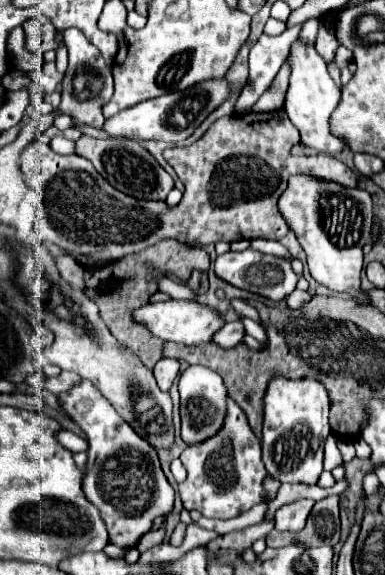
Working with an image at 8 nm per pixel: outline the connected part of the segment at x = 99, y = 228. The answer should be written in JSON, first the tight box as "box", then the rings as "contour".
{"box":[20,111,356,259],"contour":[[[270,111],[270,113],[246,113],[246,115],[228,115],[228,117],[222,117],[218,121],[214,121],[208,131],[196,141],[192,143],[190,147],[170,147],[164,151],[164,159],[166,161],[184,161],[184,197],[182,201],[172,209],[168,207],[164,201],[146,201],[146,199],[136,199],[136,197],[130,197],[118,189],[114,189],[108,181],[104,181],[104,177],[98,175],[98,171],[92,167],[92,163],[84,157],[78,157],[78,155],[60,155],[60,153],[54,153],[48,145],[40,143],[40,141],[34,141],[30,143],[22,153],[20,153],[20,167],[24,167],[24,171],[28,173],[28,179],[26,179],[26,185],[28,185],[28,197],[36,209],[36,223],[34,223],[34,229],[38,231],[38,235],[44,235],[48,239],[52,239],[60,249],[64,249],[68,255],[74,255],[74,257],[92,257],[92,259],[120,259],[124,255],[130,255],[130,253],[138,253],[146,247],[152,247],[164,239],[176,239],[176,241],[182,241],[182,243],[198,243],[198,245],[208,245],[208,243],[218,243],[218,241],[226,241],[226,243],[232,243],[232,241],[238,241],[238,239],[282,239],[290,227],[286,223],[286,219],[282,217],[280,209],[278,209],[278,199],[280,195],[286,191],[288,187],[288,179],[292,175],[308,175],[308,177],[320,177],[322,181],[332,181],[332,183],[338,183],[338,185],[344,185],[344,187],[356,187],[356,175],[350,167],[346,167],[342,161],[338,161],[336,157],[330,157],[330,155],[308,155],[308,157],[294,157],[290,155],[290,149],[300,141],[300,133],[298,129],[294,127],[294,123],[288,119],[286,111]]]}

